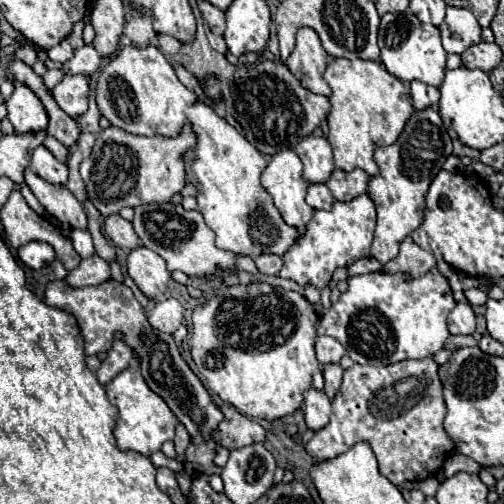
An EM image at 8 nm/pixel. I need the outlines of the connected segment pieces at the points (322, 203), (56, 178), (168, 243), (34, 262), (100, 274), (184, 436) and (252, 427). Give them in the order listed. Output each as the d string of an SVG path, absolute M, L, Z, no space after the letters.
M323 182L309 184L309 188L307 188L307 204L311 208L315 208L315 210L319 210L319 208L329 210L331 204L333 204L333 194L329 192L329 188Z
M45 146L35 148L29 168L51 184L65 184L67 182L67 174L69 174L67 166L63 162L59 162Z
M143 204L135 208L133 228L141 238L143 246L157 252L165 262L167 270L181 270L187 276L213 276L215 268L235 270L235 254L219 250L215 246L213 230L203 222L199 212L187 212L181 206L171 204Z
M29 242L19 248L19 258L25 266L29 266L33 270L41 270L43 266L47 266L55 260L55 252L45 242Z
M93 254L85 260L81 260L79 268L71 270L67 276L67 284L73 288L81 286L97 286L111 278L111 262L101 258L99 254Z
M177 422L177 432L175 432L173 442L175 442L175 448L177 448L177 460L181 462L183 460L183 450L189 444L189 434L187 434L187 430L185 430L185 426L181 422Z
M225 406L221 408L221 412L223 412L223 420L213 430L213 440L217 440L217 444L221 444L223 448L235 450L265 440L265 430L257 422L237 412L233 406Z

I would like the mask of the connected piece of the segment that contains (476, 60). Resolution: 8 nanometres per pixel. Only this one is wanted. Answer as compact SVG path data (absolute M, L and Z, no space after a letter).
M479 42L467 48L461 54L461 60L465 68L479 68L483 72L491 72L501 62L501 48L497 44Z

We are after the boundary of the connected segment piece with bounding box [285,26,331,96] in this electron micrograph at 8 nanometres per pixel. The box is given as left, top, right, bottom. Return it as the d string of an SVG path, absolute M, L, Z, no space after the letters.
M301 28L297 32L297 44L291 56L287 58L287 68L293 72L293 76L311 92L329 96L331 88L323 80L325 66L329 62L329 54L325 52L317 32L313 28Z

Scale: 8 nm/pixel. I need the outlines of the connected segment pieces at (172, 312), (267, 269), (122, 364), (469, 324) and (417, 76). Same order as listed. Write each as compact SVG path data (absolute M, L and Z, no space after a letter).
M167 298L153 304L147 310L147 318L149 318L149 324L153 324L153 328L165 334L173 334L183 322L183 308L175 298Z
M261 254L255 258L255 266L261 274L277 276L283 266L283 260L281 260L281 256L275 256L275 254Z
M117 332L107 358L101 362L101 368L97 370L97 380L101 384L107 384L109 380L113 380L113 376L117 376L121 370L129 366L131 358L133 358L133 350L125 344L123 334Z
M457 302L447 322L449 322L451 334L473 334L475 332L475 312L471 310L467 302Z
M389 12L381 16L381 28L379 28L379 50L381 50L381 62L385 68L397 76L399 80L411 82L421 80L423 84L441 86L443 72L445 72L445 48L441 44L441 30L433 24L421 22L413 12Z

